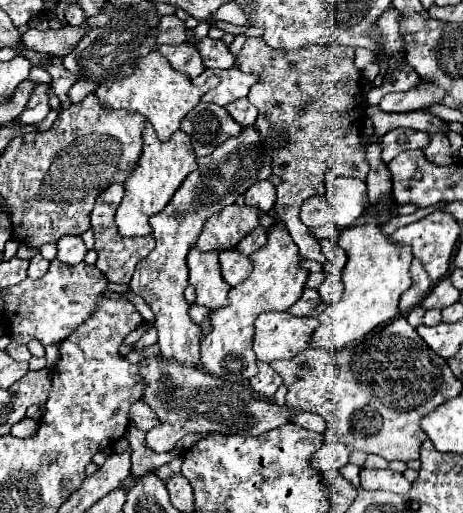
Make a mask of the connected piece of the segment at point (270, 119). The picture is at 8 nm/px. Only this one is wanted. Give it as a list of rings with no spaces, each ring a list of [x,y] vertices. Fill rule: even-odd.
[[[249,37],[235,61],[235,67],[259,67],[259,81],[251,87],[247,99],[259,109],[257,121],[253,125],[255,129],[259,129],[267,155],[271,157],[273,175],[283,179],[283,183],[275,187],[277,189],[277,201],[273,207],[275,217],[285,223],[293,241],[299,247],[299,253],[305,259],[311,259],[317,263],[325,263],[327,259],[321,253],[317,239],[299,219],[299,209],[303,201],[317,193],[325,193],[325,185],[323,185],[325,173],[335,165],[343,165],[345,175],[359,177],[359,179],[365,179],[369,173],[369,165],[365,161],[361,139],[359,139],[361,123],[365,119],[367,99],[365,99],[365,87],[361,83],[361,71],[353,63],[353,57],[355,57],[355,47],[345,47],[345,45],[307,45],[303,49],[281,51],[281,49],[271,49],[259,37]],[[305,103],[309,105],[307,113],[299,113],[297,109],[301,109]]]

